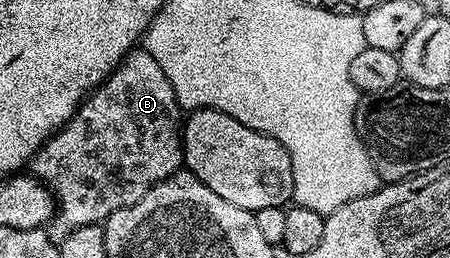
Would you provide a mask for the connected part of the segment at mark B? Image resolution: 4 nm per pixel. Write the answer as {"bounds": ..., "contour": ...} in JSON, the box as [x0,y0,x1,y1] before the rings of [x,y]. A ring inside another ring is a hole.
{"bounds":[31,48,185,240],"contour":[[[134,48],[116,66],[111,77],[101,83],[84,102],[63,129],[52,134],[35,152],[31,163],[32,177],[53,191],[55,213],[47,229],[54,240],[66,238],[75,228],[104,223],[117,210],[126,210],[155,184],[167,180],[182,169],[185,150],[181,146],[183,111],[175,100],[171,80],[159,68],[155,56],[143,48]]]}

